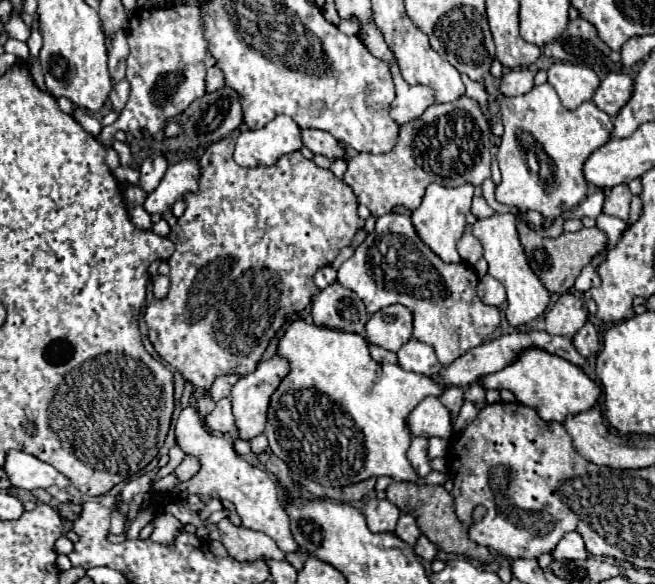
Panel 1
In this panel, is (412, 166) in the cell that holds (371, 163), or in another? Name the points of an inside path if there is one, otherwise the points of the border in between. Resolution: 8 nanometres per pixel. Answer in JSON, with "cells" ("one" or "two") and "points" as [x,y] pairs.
{"cells":"one","points":[[392,167]]}

